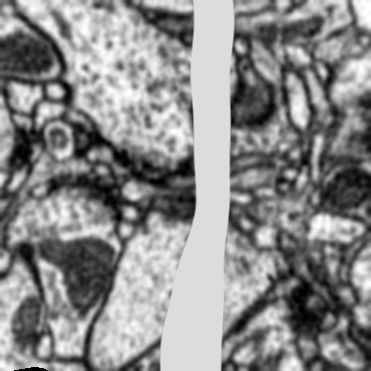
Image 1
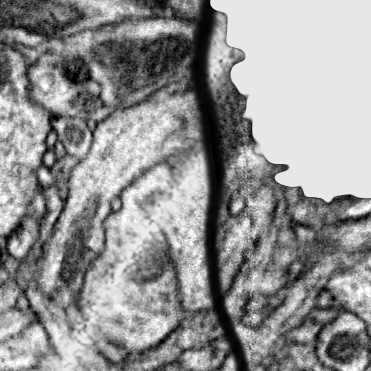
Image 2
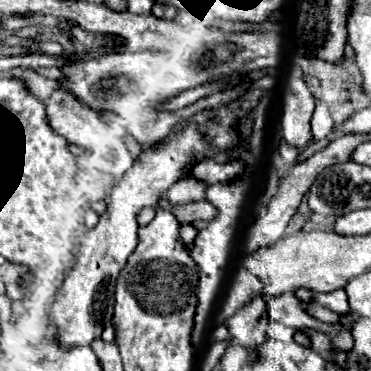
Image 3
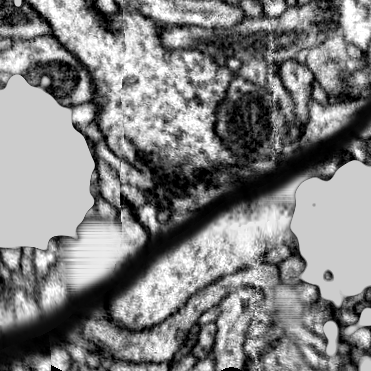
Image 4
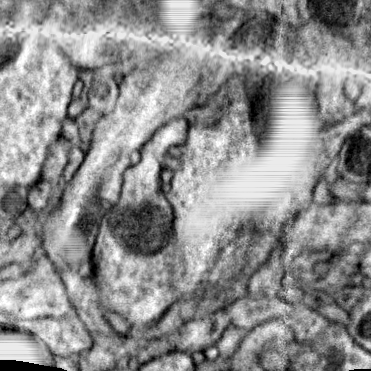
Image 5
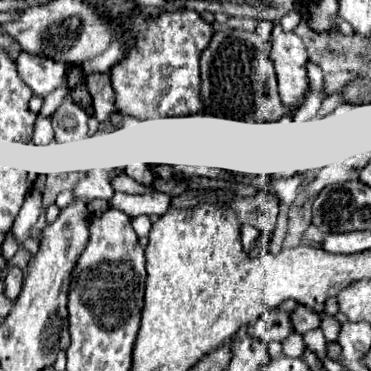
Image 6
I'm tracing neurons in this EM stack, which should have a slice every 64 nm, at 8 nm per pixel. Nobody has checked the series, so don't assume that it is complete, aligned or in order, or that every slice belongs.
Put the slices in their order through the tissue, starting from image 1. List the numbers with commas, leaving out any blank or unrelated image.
1, 4, 6, 3, 5, 2

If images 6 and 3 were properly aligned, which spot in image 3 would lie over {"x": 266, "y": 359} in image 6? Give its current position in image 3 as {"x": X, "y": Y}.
{"x": 276, "y": 346}

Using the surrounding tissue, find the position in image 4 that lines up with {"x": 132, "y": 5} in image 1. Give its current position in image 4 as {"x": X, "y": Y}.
{"x": 158, "y": 13}

